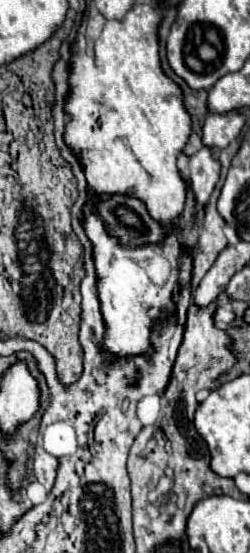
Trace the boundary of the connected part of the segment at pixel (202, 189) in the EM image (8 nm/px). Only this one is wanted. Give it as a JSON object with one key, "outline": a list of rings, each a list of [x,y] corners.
{"outline":[[[203,147],[199,153],[189,157],[189,179],[195,201],[207,205],[215,183],[219,181],[219,161],[213,159],[211,151]]]}

